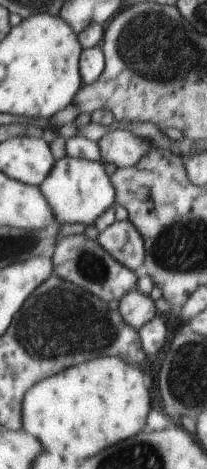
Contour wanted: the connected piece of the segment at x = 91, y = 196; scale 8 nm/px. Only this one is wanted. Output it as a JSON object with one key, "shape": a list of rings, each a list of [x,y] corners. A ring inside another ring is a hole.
{"shape":[[[64,156],[53,171],[37,186],[46,197],[57,223],[94,225],[97,218],[117,202],[113,179],[105,174],[103,162]]]}

